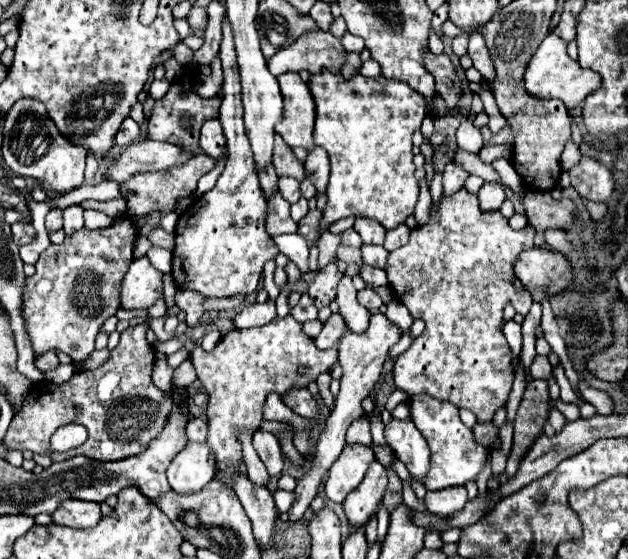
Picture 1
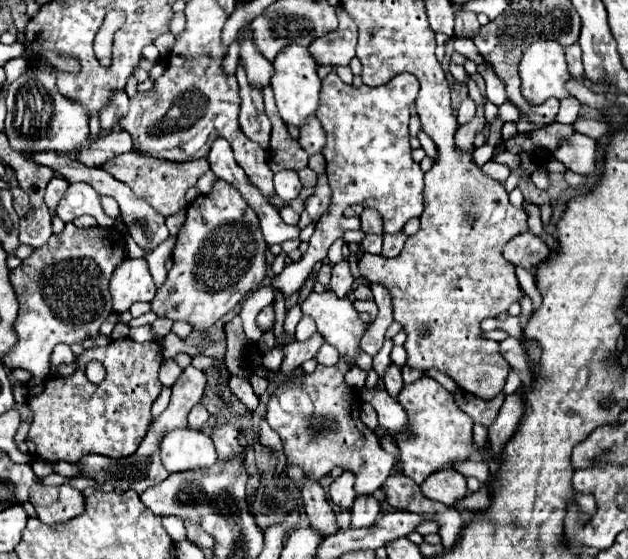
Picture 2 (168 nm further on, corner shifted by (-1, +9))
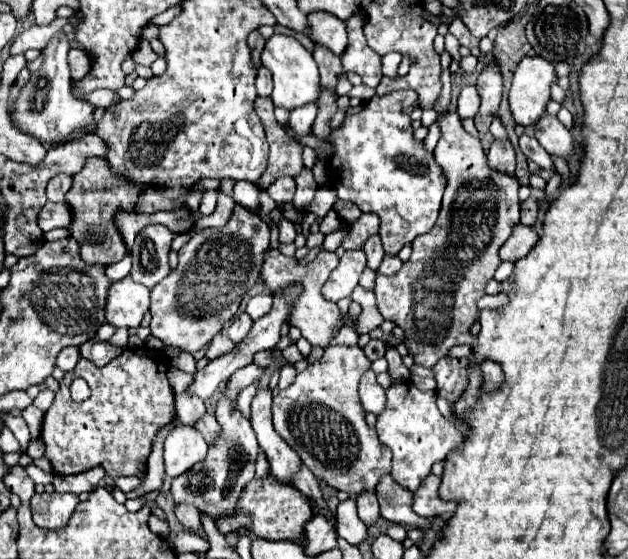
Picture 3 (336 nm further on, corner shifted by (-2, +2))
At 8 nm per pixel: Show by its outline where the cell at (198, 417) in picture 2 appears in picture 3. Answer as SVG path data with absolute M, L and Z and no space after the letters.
M184 392L184 394L176 396L176 414L178 414L178 420L182 424L194 426L206 414L206 408L204 408L204 402L200 398L188 396Z

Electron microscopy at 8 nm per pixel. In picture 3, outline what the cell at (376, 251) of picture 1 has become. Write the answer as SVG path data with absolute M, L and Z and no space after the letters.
M372 236L372 238L364 244L362 250L366 252L368 266L370 266L372 270L378 270L380 262L382 262L382 258L384 258L384 248L382 248L382 242L380 242L380 236Z

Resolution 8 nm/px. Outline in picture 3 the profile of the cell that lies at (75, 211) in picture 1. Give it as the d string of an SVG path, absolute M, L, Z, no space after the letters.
M46 202L46 206L42 208L42 212L38 216L38 224L44 232L48 232L52 228L68 228L72 218L74 218L74 212L70 210L68 204Z

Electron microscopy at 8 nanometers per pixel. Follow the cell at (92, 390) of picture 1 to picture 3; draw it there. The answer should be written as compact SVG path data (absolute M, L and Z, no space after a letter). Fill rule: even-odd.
M124 348L120 356L116 356L102 368L94 366L88 358L80 358L76 368L72 372L66 372L54 396L52 406L44 414L44 426L40 438L46 446L44 456L50 460L54 472L60 476L68 476L68 474L80 474L94 466L100 466L112 478L142 476L146 472L146 460L152 448L154 434L162 424L170 420L174 412L174 392L170 388L166 372L168 372L166 356L150 348ZM76 376L84 378L92 390L90 398L84 402L76 402L70 396L70 384Z

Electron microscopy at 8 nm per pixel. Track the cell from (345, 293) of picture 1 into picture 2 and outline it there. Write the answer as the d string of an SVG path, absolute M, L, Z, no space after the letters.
M343 259L341 263L333 265L333 275L331 275L331 283L329 283L331 291L335 291L335 295L339 295L339 297L347 297L351 283L353 283L353 275L349 271L349 261Z

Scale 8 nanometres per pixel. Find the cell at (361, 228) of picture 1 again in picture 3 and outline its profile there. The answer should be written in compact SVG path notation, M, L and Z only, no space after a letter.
M362 214L354 224L350 224L350 234L344 238L342 248L354 250L360 248L370 236L378 234L380 218L376 214Z

